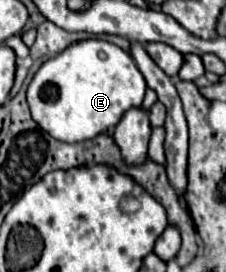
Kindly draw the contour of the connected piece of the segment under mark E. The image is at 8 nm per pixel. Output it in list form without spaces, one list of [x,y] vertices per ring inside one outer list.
[[[85,39],[41,65],[27,89],[27,103],[43,131],[65,143],[79,143],[113,129],[127,109],[141,107],[145,91],[145,79],[129,53],[103,39]]]

